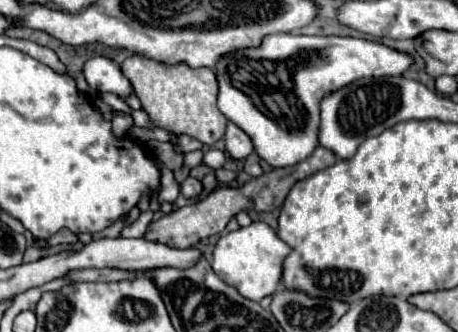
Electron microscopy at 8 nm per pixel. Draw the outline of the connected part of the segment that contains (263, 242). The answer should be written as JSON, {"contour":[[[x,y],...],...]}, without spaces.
{"contour":[[[253,221],[249,227],[231,231],[217,241],[211,267],[215,275],[219,275],[219,279],[235,287],[245,299],[261,301],[263,297],[273,295],[281,285],[283,261],[289,253],[291,253],[291,247],[279,239],[275,229],[271,229],[263,221]]]}

